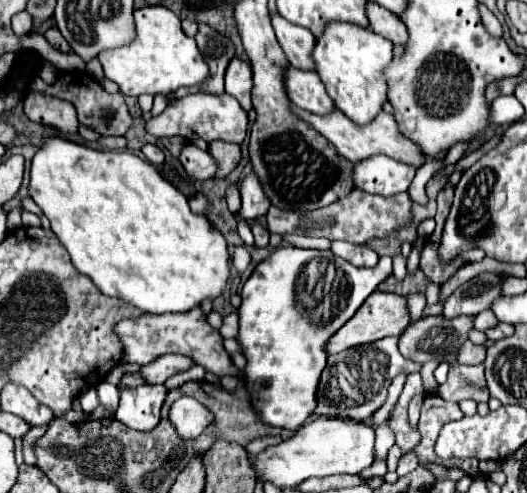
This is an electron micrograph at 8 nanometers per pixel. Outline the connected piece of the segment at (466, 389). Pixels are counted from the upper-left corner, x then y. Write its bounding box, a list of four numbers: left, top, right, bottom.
[439,364,489,402]

